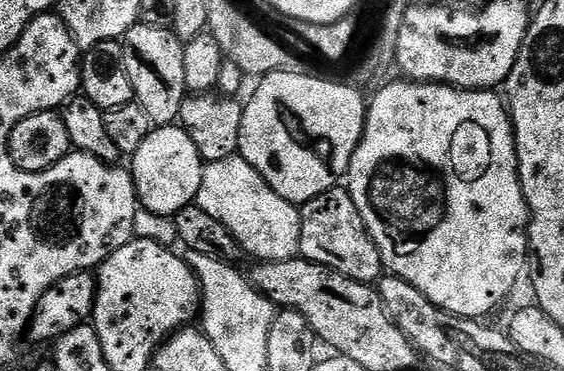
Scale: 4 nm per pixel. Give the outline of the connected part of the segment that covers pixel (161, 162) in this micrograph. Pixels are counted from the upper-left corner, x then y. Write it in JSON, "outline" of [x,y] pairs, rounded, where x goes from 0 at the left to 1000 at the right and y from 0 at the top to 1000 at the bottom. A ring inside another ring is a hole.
{"outline":[[[285,337],[266,353],[261,380],[254,380],[254,391],[246,391],[246,402],[234,418],[232,439],[243,542],[255,566],[305,585],[326,558],[344,555],[356,496],[360,434],[346,380],[339,380],[326,342]]]}

